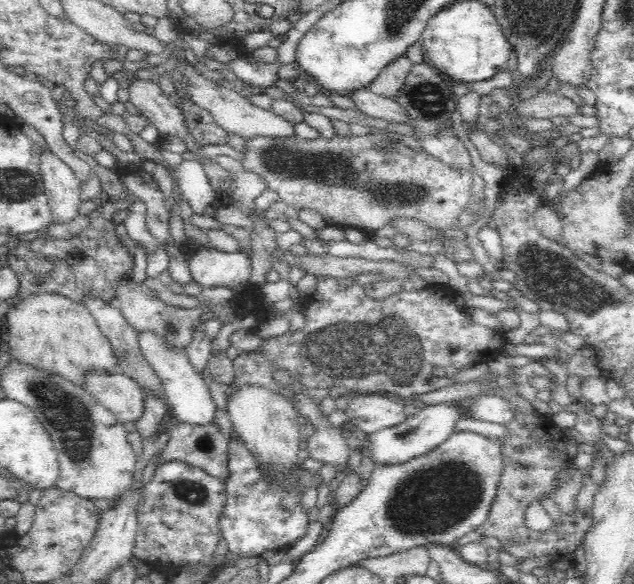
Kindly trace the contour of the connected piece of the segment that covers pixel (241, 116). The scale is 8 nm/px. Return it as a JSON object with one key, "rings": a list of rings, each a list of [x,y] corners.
{"rings":[[[185,62],[180,68],[181,75],[188,77],[191,86],[189,93],[192,93],[193,101],[198,106],[207,109],[214,117],[217,125],[220,125],[225,131],[236,133],[242,138],[253,139],[257,135],[262,137],[273,137],[274,139],[287,139],[287,137],[295,137],[294,124],[287,121],[284,117],[275,115],[272,111],[264,109],[252,104],[245,96],[239,95],[234,89],[222,84],[221,81],[209,80],[203,74],[199,74],[194,65]]]}

